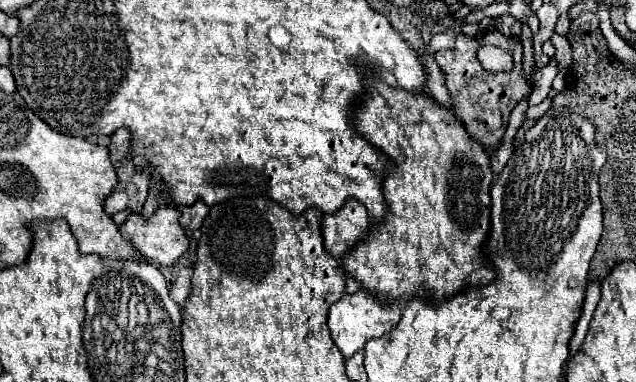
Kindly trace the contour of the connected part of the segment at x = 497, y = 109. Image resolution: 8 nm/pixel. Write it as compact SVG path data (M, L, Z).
M490 30L488 32L488 44L504 48L512 54L514 68L510 72L492 74L492 72L482 70L482 66L476 58L476 52L482 44L472 44L472 42L464 42L464 40L456 42L456 50L450 50L450 52L444 52L444 54L436 52L434 56L440 64L440 70L446 76L446 88L450 92L452 110L454 110L456 118L466 126L468 134L476 142L480 142L486 148L492 148L492 146L498 146L498 142L502 140L502 136L506 132L506 126L508 126L510 112L524 100L524 96L530 96L532 86L524 78L524 72L522 72L522 46L520 46L518 38L504 36L500 30Z

